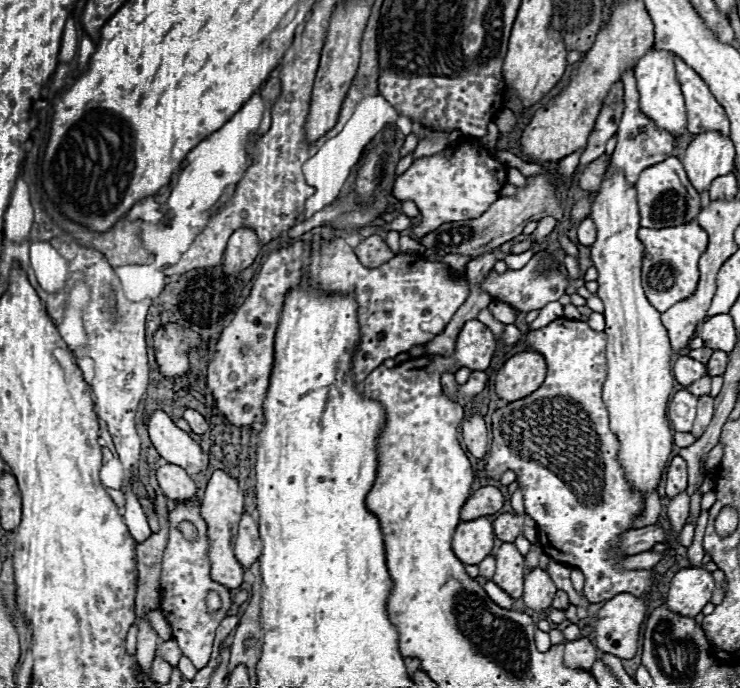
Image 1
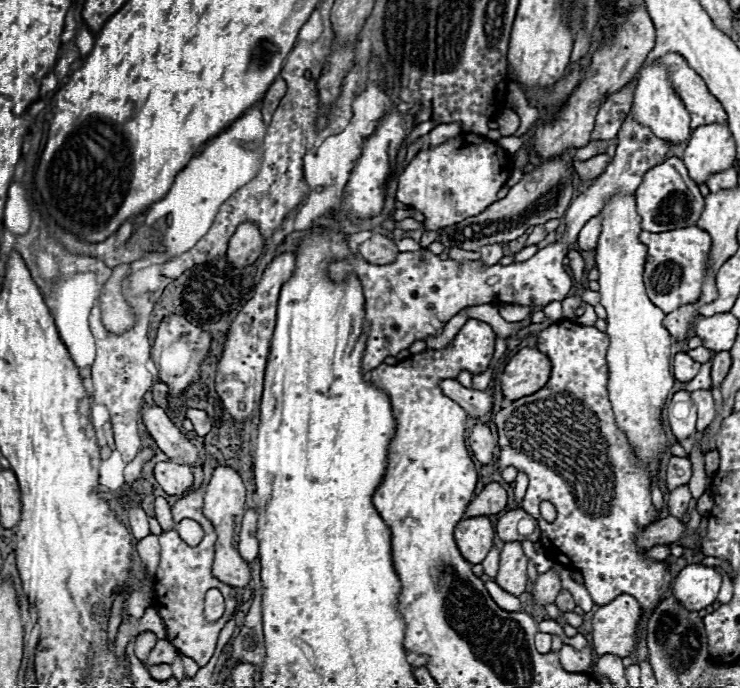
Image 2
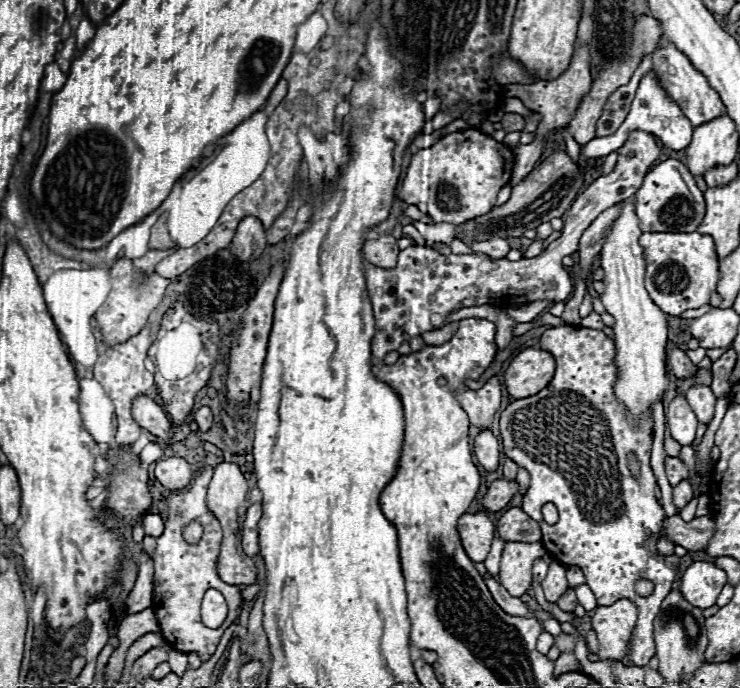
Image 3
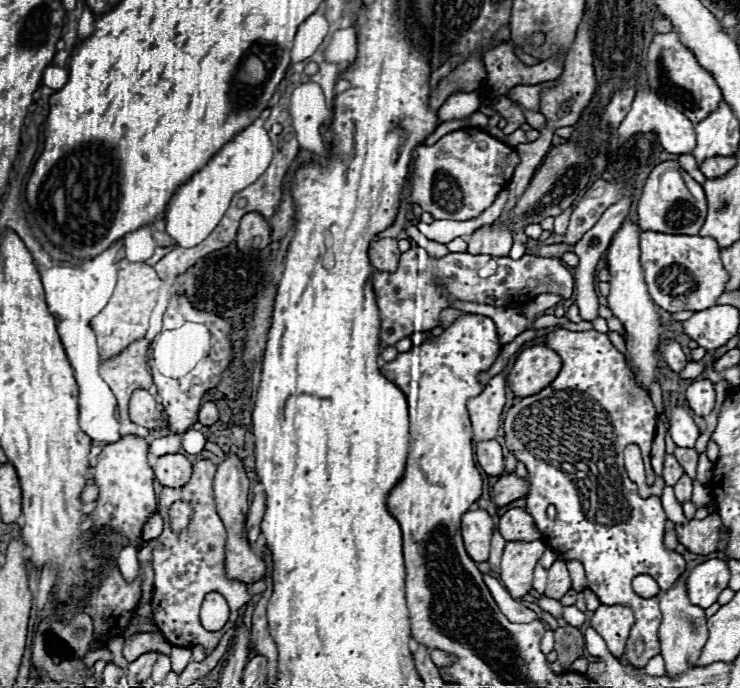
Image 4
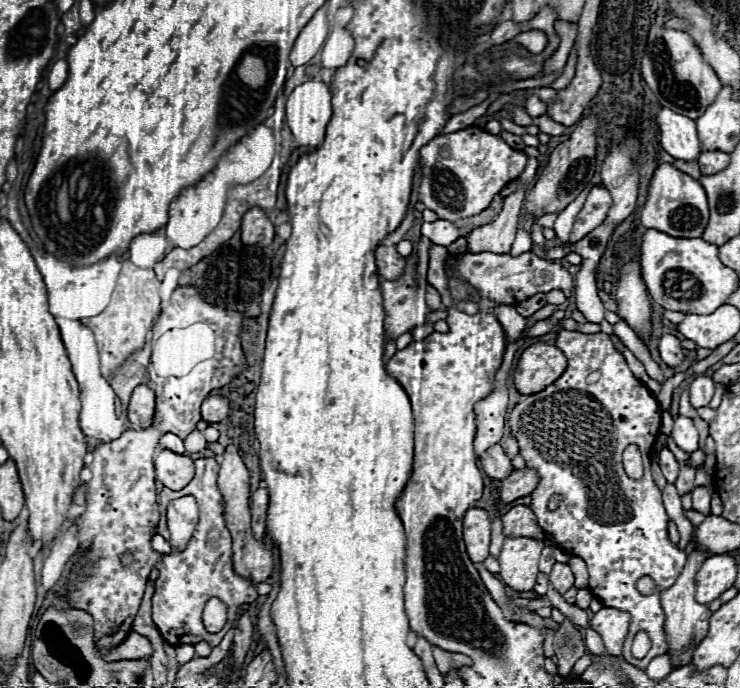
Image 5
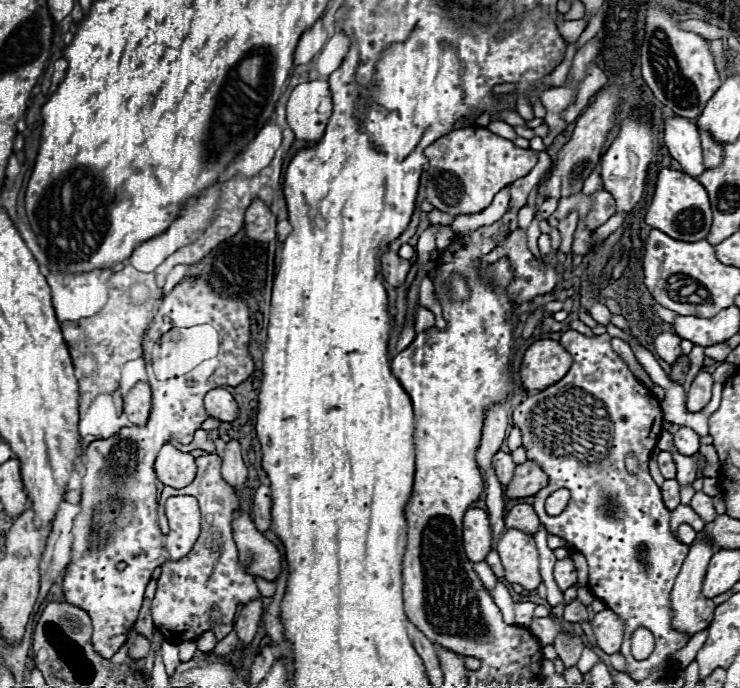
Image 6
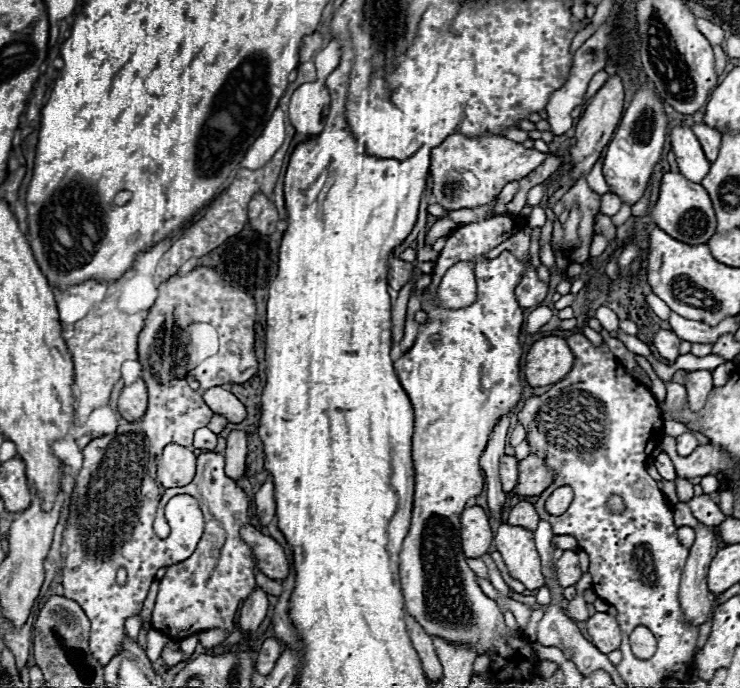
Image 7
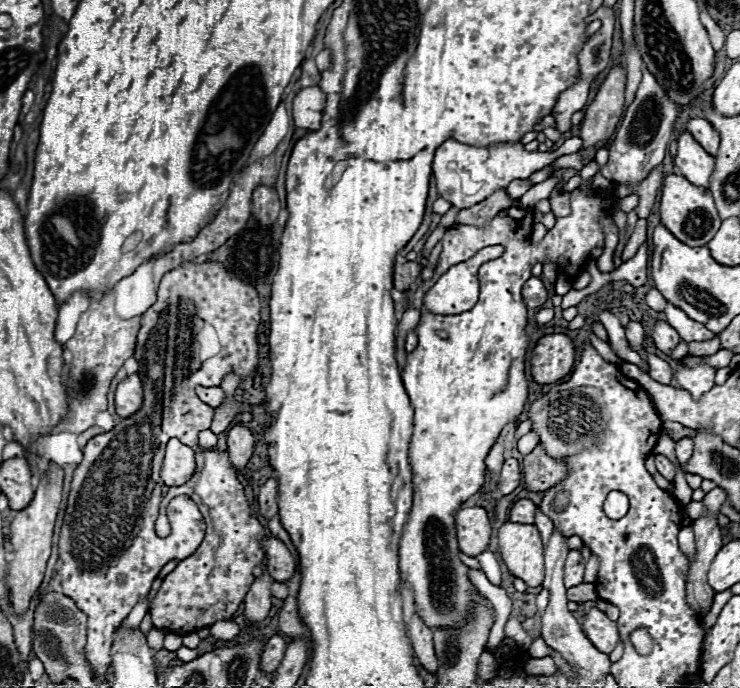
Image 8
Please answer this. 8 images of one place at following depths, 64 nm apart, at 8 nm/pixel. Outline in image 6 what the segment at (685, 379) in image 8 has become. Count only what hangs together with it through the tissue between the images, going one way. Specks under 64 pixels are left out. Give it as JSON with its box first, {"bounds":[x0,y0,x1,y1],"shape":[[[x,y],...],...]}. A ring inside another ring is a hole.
{"bounds":[688,372,712,412],"shape":[[[700,372],[688,392],[688,410],[690,412],[700,412],[712,398],[712,376],[708,372]]]}

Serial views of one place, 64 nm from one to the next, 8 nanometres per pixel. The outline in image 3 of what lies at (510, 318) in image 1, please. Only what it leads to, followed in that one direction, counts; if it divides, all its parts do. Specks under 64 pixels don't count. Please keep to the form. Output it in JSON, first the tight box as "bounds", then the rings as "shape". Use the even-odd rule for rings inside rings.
{"bounds":[506,300,550,322],"shape":[[[536,300],[532,304],[524,304],[524,306],[516,306],[516,308],[508,308],[506,314],[510,318],[514,318],[516,322],[532,322],[542,310],[546,310],[550,306],[550,302],[546,300]]]}

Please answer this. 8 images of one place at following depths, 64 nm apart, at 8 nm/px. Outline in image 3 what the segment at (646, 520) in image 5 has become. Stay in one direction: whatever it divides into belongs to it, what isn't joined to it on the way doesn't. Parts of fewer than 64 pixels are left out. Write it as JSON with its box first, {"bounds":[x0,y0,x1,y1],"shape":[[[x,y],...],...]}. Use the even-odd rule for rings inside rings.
{"bounds":[500,326,680,666],"shape":[[[556,326],[556,328],[548,328],[542,336],[540,336],[540,346],[550,352],[556,360],[556,372],[554,372],[554,378],[550,380],[550,384],[540,390],[538,394],[534,396],[528,396],[528,398],[522,398],[522,400],[514,400],[502,414],[500,414],[500,434],[502,434],[502,446],[504,446],[504,456],[508,460],[514,460],[518,466],[526,468],[528,474],[530,474],[530,488],[528,492],[524,494],[524,504],[522,504],[522,510],[526,510],[526,514],[530,514],[530,518],[538,520],[540,522],[540,528],[542,528],[542,544],[546,548],[546,552],[556,560],[556,562],[562,562],[564,566],[578,566],[582,568],[584,576],[586,576],[586,584],[590,586],[590,590],[594,592],[596,596],[596,602],[600,606],[610,606],[614,604],[616,600],[620,598],[630,598],[636,606],[638,606],[638,624],[634,628],[634,634],[632,634],[632,640],[630,640],[630,660],[636,664],[636,666],[646,666],[648,660],[654,656],[654,640],[652,640],[652,622],[660,610],[660,604],[662,604],[662,598],[666,598],[666,594],[672,590],[672,584],[678,576],[678,562],[680,558],[678,556],[662,556],[658,554],[656,550],[656,540],[658,540],[658,532],[660,532],[660,526],[666,518],[662,506],[658,504],[656,496],[654,496],[654,488],[656,488],[656,476],[652,474],[652,468],[650,468],[650,446],[652,446],[652,418],[644,418],[640,422],[640,428],[630,428],[628,424],[628,418],[626,418],[626,412],[624,412],[624,406],[616,400],[614,396],[614,382],[616,382],[616,374],[618,374],[618,368],[614,366],[614,342],[612,338],[608,338],[602,330],[594,330],[594,328],[574,328],[574,326]],[[630,452],[638,452],[638,462],[640,462],[640,478],[634,478],[630,468],[628,468],[628,454]],[[546,502],[552,502],[558,512],[560,512],[560,520],[556,524],[546,524],[542,520],[542,506]],[[636,580],[652,580],[654,584],[654,590],[650,596],[640,596],[636,592]]]}

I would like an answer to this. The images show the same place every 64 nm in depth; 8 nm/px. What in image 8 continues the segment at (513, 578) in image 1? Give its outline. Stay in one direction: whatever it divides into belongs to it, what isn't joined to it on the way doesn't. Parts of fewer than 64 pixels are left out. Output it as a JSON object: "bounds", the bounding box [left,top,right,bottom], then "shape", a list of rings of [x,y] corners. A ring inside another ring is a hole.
{"bounds":[498,522,544,588],"shape":[[[506,522],[498,530],[500,554],[508,570],[524,580],[530,588],[542,586],[544,580],[544,556],[542,540],[536,526]]]}

